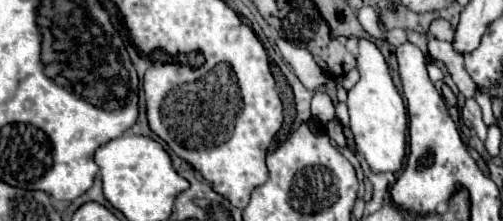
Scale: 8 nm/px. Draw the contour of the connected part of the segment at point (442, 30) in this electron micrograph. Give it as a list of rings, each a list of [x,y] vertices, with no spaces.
[[[438,17],[430,23],[428,35],[432,35],[434,39],[444,39],[444,41],[454,41],[454,25],[450,25],[446,19]]]

